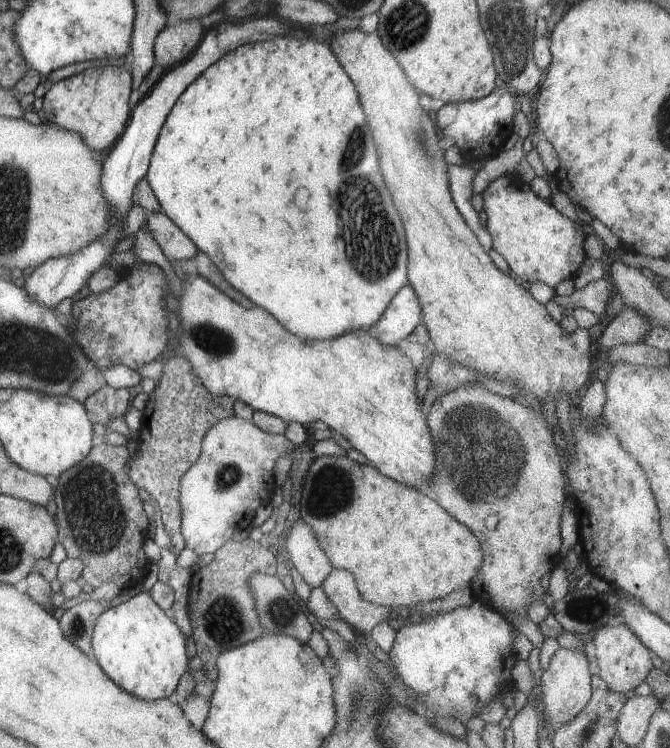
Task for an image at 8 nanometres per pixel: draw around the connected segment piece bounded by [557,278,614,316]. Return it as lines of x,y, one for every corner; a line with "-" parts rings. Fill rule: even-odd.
602,278
587,284
584,288
576,289
569,297
557,296
557,299
564,309
574,310
578,307
584,307
590,312
602,316
608,306
613,289
614,286

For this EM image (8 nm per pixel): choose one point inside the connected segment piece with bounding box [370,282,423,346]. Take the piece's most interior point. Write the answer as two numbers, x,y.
404,312

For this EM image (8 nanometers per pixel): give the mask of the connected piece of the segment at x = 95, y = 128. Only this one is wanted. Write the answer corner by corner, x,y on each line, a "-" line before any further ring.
94,66
54,83
43,96
39,116
43,122
81,134
93,151
106,150
113,146
127,127
132,92
132,75
123,66

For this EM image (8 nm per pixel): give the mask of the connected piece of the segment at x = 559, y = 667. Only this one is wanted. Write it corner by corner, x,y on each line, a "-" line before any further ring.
560,647
552,656
548,669
540,672
537,682
542,686
542,718
548,718
554,729
573,721
590,702
593,693
590,664
582,651

